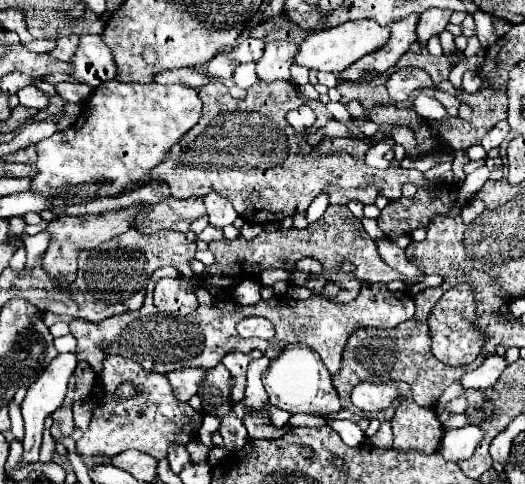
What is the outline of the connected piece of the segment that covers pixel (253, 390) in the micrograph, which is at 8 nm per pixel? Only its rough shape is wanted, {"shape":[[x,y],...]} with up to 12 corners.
{"shape":[[267,357],[249,363],[247,397],[233,405],[243,419],[245,407],[265,411],[267,403],[261,375],[269,367]]}

